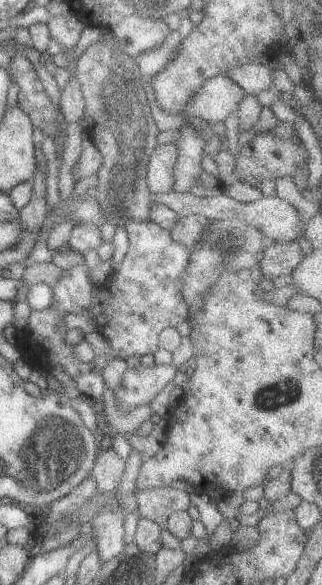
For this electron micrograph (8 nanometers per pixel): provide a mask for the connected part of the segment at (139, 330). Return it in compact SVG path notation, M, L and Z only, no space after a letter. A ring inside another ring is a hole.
M128 219L124 225L126 237L128 238L128 249L120 262L120 265L111 272L107 278L96 289L92 290L91 302L84 314L88 314L97 327L98 335L105 338L111 347L110 356L126 359L140 357L146 354L153 354L157 351L157 337L166 328L174 328L178 323L187 320L186 305L176 295L176 277L184 271L190 249L184 245L176 245L168 230L162 229L154 222L136 222Z

